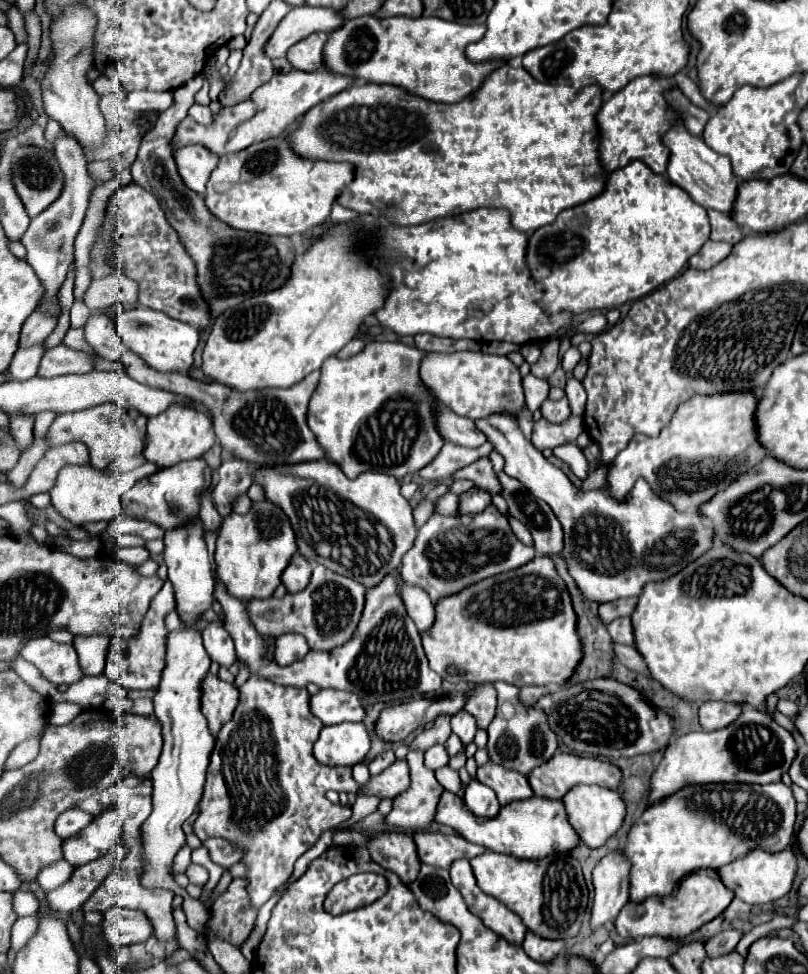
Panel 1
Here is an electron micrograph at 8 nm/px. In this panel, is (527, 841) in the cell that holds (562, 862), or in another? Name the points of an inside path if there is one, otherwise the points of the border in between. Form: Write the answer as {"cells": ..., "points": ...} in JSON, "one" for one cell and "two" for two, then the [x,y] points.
{"cells":"two","points":[[487,851],[532,860],[545,858],[559,851],[572,852]]}

